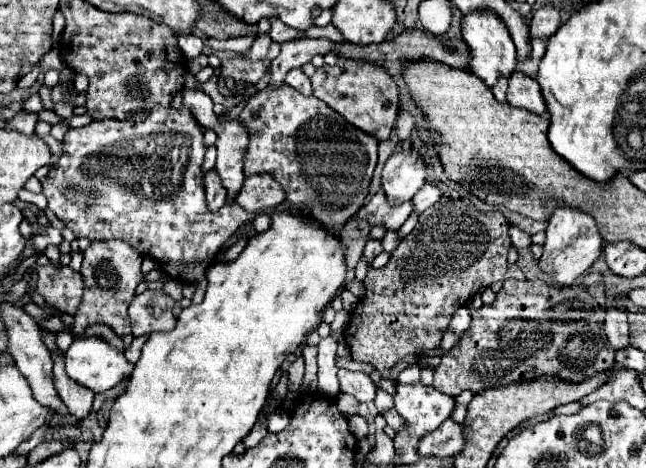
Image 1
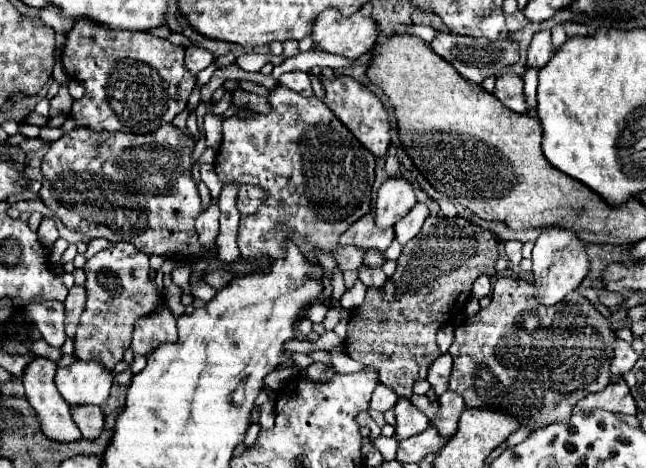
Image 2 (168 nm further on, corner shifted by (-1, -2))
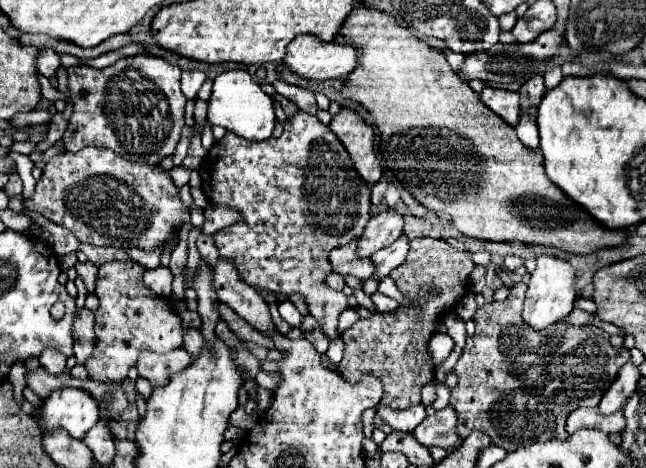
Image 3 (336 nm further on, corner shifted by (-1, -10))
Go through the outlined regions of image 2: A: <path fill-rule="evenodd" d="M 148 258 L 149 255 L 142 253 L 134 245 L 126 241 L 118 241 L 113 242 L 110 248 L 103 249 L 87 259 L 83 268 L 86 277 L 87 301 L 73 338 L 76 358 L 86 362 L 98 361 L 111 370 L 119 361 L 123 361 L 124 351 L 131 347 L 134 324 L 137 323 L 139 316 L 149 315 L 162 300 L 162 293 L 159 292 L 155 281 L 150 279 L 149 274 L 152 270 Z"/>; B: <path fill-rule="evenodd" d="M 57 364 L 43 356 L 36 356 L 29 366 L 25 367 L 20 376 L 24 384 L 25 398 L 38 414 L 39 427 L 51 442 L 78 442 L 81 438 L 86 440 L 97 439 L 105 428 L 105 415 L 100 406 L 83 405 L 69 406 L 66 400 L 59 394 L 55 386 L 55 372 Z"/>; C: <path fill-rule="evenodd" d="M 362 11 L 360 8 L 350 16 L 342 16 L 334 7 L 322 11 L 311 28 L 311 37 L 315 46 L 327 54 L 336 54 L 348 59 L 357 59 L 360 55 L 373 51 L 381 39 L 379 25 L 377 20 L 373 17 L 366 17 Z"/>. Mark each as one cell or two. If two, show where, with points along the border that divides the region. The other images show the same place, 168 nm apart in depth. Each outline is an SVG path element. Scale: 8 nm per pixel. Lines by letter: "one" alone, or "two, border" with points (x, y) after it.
A: one
B: two, border (69, 406), (72, 420), (82, 437)
C: one

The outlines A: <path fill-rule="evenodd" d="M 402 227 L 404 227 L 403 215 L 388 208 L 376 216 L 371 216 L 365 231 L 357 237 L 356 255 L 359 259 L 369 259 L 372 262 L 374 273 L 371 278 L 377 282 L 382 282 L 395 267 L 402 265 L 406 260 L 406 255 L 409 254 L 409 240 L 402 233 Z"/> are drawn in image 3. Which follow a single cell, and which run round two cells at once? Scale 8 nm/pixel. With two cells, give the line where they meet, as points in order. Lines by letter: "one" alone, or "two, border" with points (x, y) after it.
A: two, border (403, 234), (387, 246), (375, 251), (368, 258)

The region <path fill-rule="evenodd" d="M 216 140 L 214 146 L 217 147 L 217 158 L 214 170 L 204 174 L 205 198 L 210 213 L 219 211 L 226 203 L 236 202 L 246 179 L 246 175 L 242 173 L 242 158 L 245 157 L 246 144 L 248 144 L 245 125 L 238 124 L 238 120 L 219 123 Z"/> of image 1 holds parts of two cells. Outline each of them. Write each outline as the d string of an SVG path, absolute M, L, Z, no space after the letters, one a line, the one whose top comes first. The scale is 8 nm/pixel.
M238 120L219 123L217 129L217 158L214 173L217 173L222 188L226 189L226 203L236 202L246 175L242 173L242 158L245 157L248 136L245 125Z
M214 170L204 174L204 189L206 204L210 213L215 213L226 205L226 189L222 188L221 181Z

